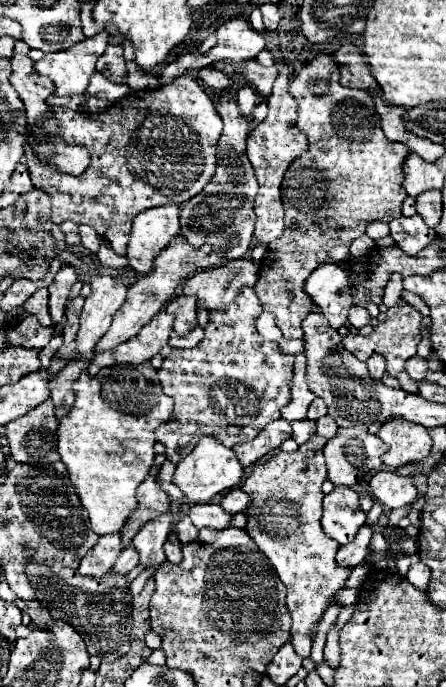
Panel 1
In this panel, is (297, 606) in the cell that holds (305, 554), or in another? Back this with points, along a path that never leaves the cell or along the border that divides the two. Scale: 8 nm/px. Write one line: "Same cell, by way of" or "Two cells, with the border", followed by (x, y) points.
Same cell, by way of (299, 557)

